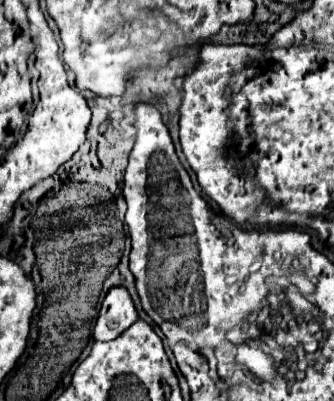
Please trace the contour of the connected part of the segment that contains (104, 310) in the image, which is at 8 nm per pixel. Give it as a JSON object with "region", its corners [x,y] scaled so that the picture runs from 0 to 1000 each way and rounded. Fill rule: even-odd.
{"region":[[[335,713],[317,728],[305,753],[287,813],[281,813],[281,848],[341,848],[371,818],[395,813],[413,798],[401,753],[377,723],[377,713]]]}

